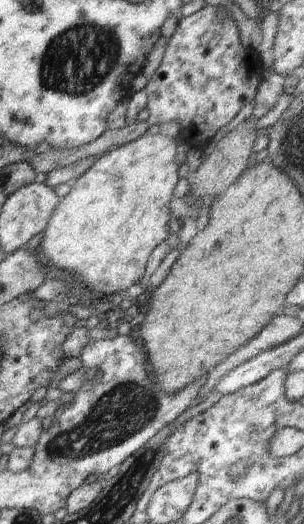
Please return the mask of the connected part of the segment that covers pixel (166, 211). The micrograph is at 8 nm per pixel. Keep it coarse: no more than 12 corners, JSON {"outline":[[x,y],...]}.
{"outline":[[161,133],[72,183],[38,252],[101,296],[167,240],[179,182]]}

